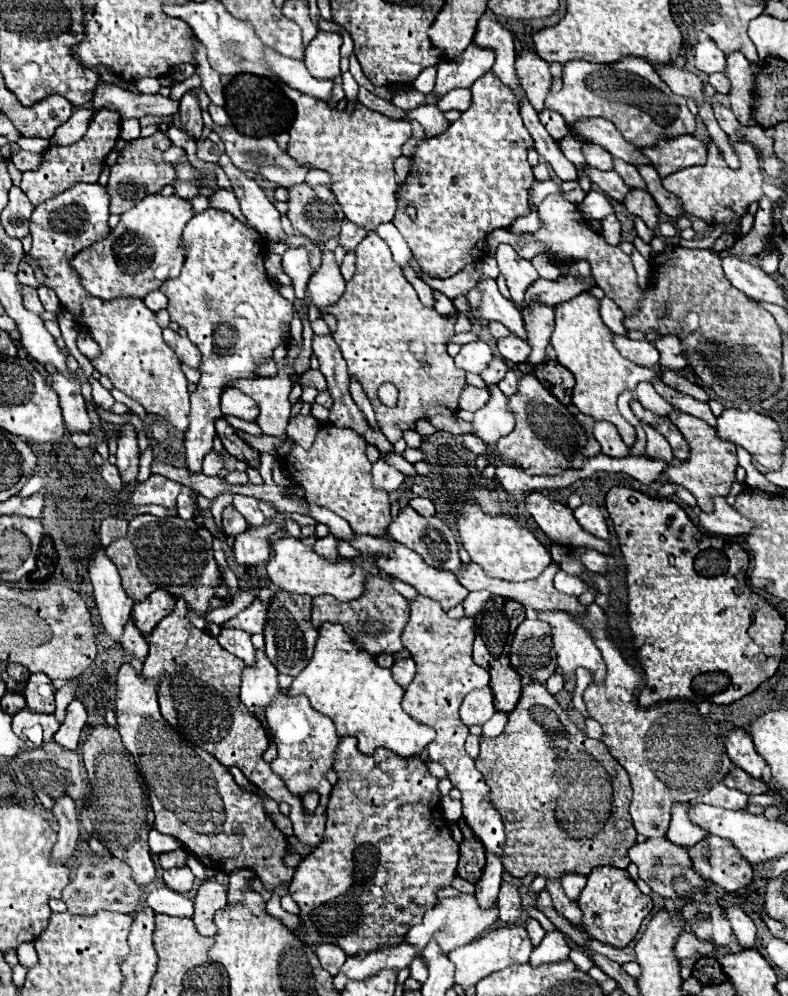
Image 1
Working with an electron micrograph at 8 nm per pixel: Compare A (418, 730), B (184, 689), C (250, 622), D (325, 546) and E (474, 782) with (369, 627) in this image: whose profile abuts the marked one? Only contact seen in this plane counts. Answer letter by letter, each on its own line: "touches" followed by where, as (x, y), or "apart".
A: touches (349, 635)
B: apart
C: apart
D: apart
E: touches (406, 625)

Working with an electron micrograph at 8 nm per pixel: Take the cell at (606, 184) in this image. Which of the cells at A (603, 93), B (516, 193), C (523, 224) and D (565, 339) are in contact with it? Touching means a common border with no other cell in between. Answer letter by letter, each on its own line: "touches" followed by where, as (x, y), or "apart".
A: apart
B: apart
C: apart
D: apart

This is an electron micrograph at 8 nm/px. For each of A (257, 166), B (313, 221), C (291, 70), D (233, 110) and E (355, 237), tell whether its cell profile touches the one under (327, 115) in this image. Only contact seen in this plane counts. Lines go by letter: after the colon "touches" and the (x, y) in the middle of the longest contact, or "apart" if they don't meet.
A: touches (295, 161)
B: touches (336, 201)
C: touches (303, 92)
D: touches (291, 102)
E: touches (356, 223)

